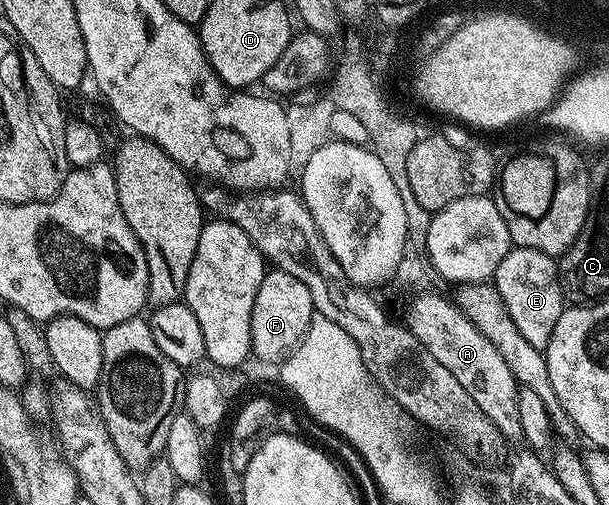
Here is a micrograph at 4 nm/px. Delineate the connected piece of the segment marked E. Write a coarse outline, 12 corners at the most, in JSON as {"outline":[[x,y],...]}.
{"outline":[[511,246],[492,286],[528,345],[564,310],[555,256]]}

